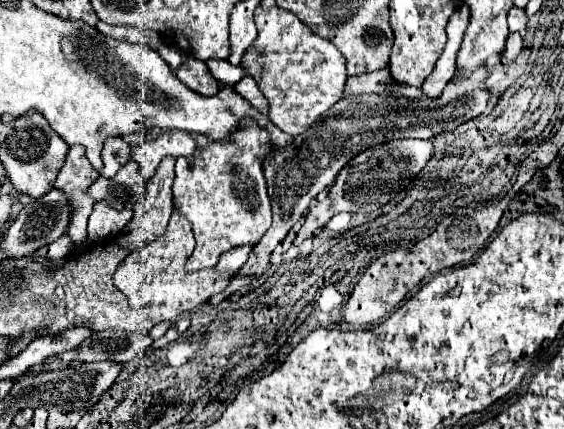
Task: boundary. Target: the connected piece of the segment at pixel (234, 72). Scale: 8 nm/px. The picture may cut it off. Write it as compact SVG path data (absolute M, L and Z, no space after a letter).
M208 60L206 62L210 68L210 74L218 80L218 84L224 86L234 86L236 82L240 82L244 78L242 74L242 66L230 66L224 60Z

